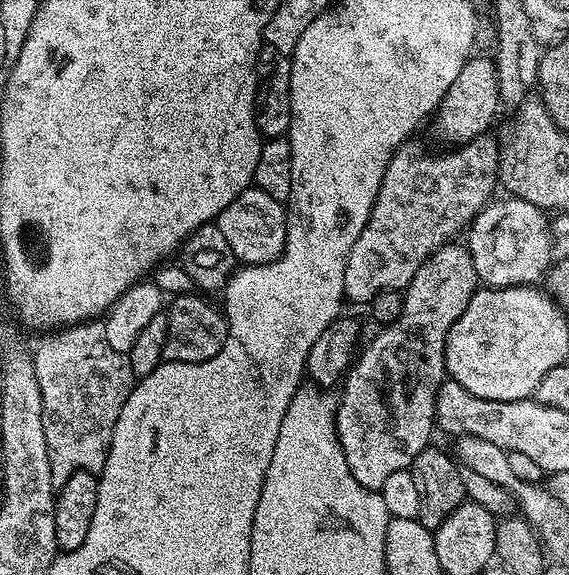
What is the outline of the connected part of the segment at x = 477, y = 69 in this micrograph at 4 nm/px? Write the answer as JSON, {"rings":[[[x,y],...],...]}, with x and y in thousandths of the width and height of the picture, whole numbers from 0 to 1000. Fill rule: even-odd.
{"rings":[[[830,97],[821,104],[815,120],[787,153],[787,162],[770,183],[764,195],[766,233],[786,252],[819,250],[844,235],[852,235],[866,212],[872,195],[879,190],[875,170],[875,125],[870,122],[863,99],[838,101]]]}

